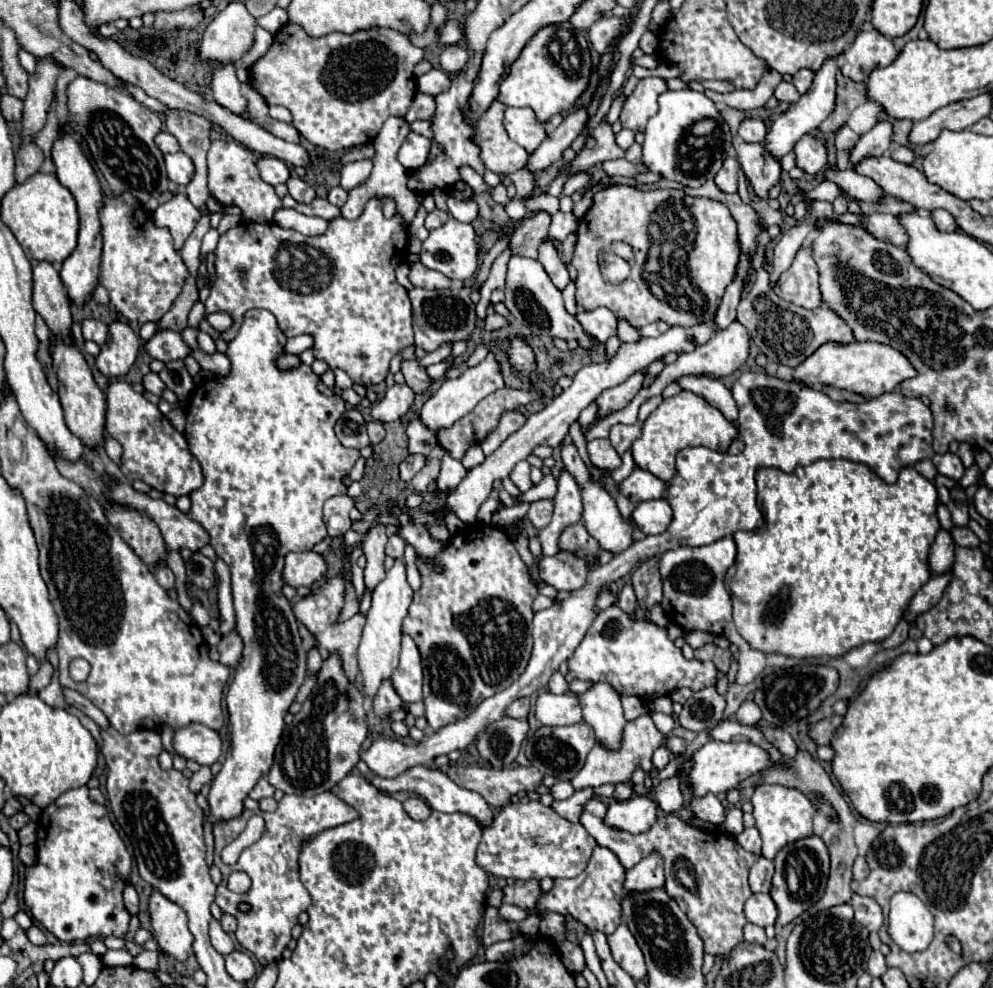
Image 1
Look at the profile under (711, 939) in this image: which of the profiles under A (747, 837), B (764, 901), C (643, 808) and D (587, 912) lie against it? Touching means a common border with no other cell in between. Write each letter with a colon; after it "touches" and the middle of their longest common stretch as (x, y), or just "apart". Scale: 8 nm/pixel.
A: touches (743, 847)
B: touches (744, 906)
C: touches (622, 830)
D: touches (614, 855)

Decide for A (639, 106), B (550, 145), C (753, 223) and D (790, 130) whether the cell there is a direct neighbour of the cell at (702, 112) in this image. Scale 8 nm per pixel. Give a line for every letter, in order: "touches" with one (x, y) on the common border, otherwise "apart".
A: touches (657, 109)
B: apart
C: touches (700, 186)
D: apart

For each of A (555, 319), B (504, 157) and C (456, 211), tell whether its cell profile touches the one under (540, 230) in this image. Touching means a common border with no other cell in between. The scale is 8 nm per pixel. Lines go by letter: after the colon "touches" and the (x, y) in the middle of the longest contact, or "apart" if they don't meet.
A: touches (524, 256)
B: apart
C: apart

